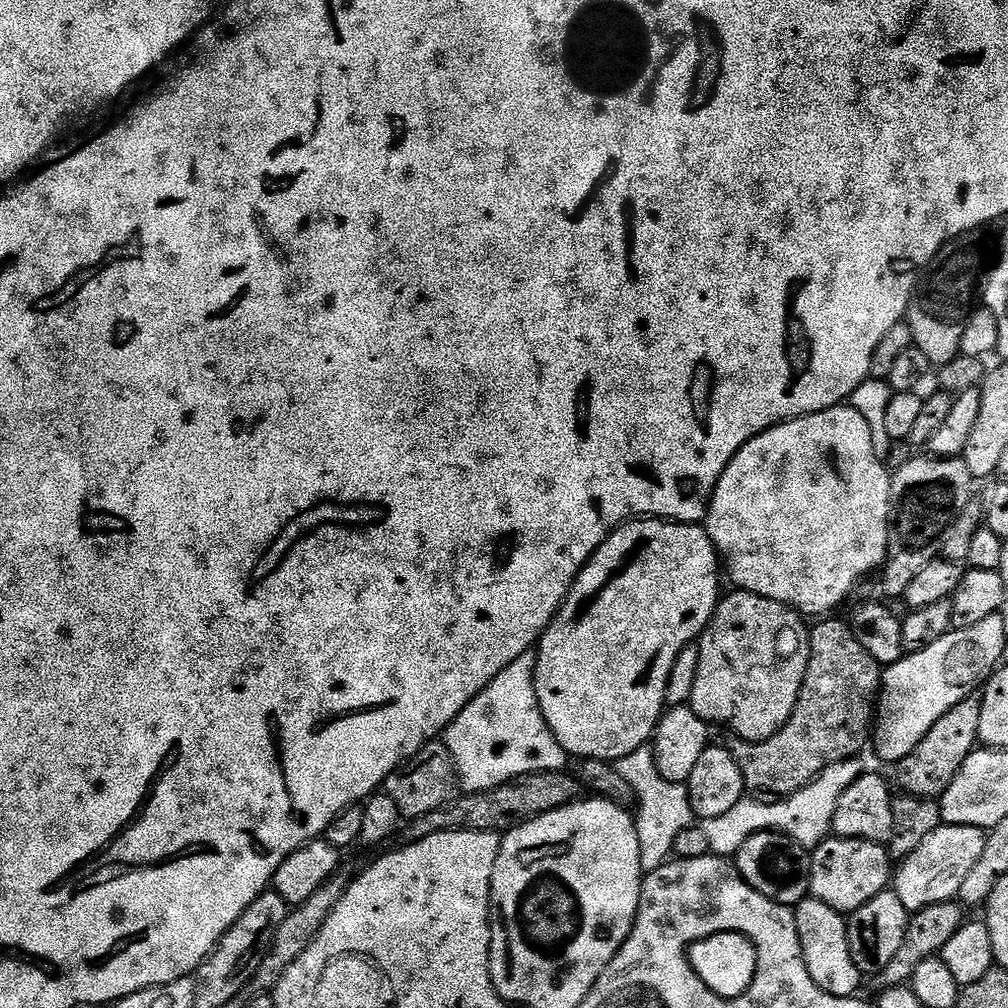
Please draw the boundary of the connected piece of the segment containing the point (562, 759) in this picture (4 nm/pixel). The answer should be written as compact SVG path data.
M536 652L522 654L486 690L479 692L462 711L452 719L452 723L442 733L442 743L448 747L456 763L456 775L460 777L460 787L465 793L488 792L520 776L535 772L563 772L569 766L570 757L564 747L554 738L542 710L538 706L536 693Z

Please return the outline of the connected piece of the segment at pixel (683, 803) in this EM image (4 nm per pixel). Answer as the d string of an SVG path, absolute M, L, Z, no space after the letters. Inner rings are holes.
M645 746L634 750L634 754L626 754L615 761L618 774L630 782L633 797L640 800L640 809L635 809L634 819L638 830L638 846L645 873L653 872L662 867L672 856L674 838L682 834L682 830L693 827L694 817L692 803L688 797L688 789L684 784L675 784L656 769L656 753L651 747Z

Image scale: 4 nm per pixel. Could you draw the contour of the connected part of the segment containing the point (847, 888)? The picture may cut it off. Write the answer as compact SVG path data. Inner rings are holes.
M829 838L811 849L811 899L826 902L834 910L851 914L866 906L870 898L885 891L894 876L894 861L885 845L869 840Z

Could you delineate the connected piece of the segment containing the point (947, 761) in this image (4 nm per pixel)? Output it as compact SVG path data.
M979 699L963 700L958 706L950 709L922 738L919 746L900 763L895 765L896 780L900 783L901 793L921 798L939 798L954 782L962 762L966 762L968 755L977 747L980 735L978 734L978 714L982 714Z

